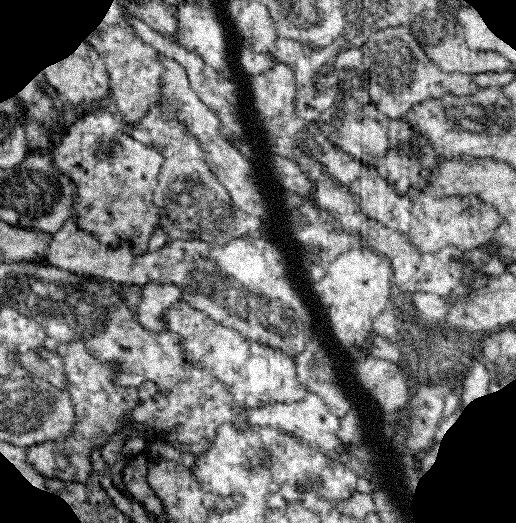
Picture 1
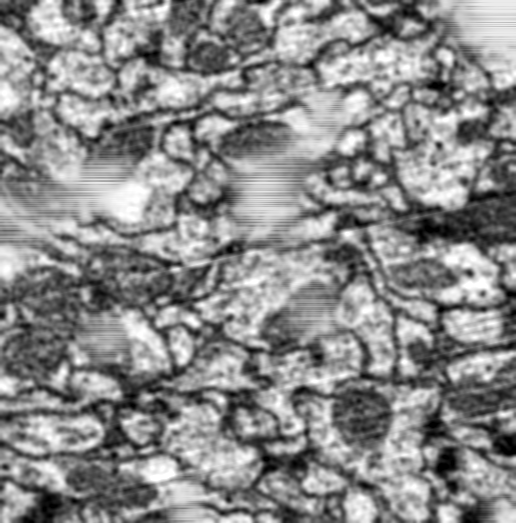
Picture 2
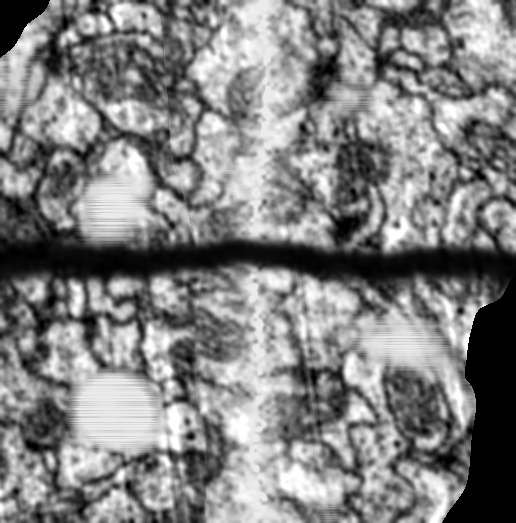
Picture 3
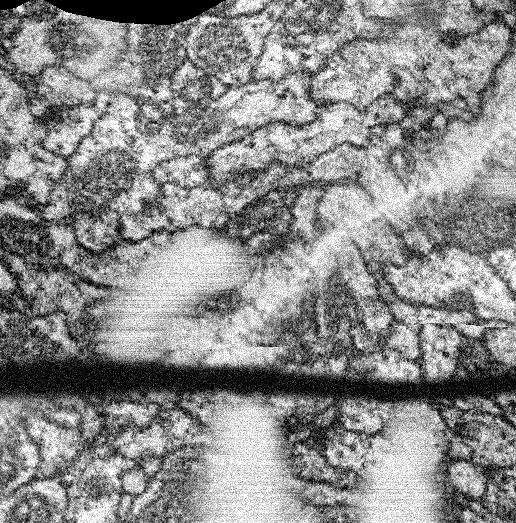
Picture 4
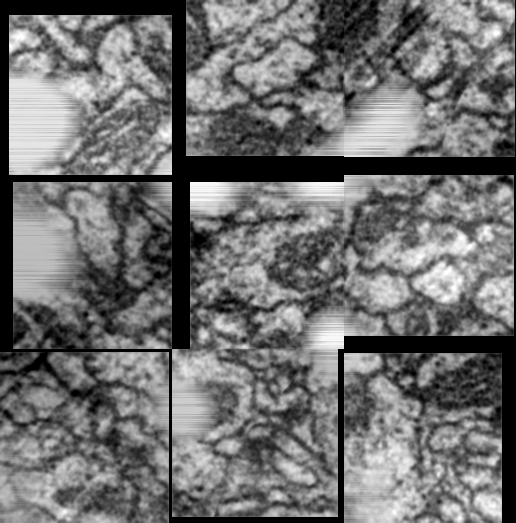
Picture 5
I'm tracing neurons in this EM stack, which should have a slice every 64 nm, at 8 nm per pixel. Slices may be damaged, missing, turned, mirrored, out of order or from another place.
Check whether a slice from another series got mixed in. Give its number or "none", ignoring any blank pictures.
none

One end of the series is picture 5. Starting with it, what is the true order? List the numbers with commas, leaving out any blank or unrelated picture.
5, 3, 2, 4, 1

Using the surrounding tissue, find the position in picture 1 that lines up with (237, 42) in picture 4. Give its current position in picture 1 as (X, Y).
(406, 74)

